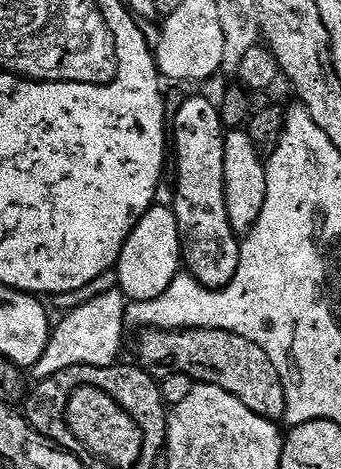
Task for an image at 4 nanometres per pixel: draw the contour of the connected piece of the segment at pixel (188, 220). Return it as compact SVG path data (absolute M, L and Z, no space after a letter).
M189 95L183 101L179 113L172 116L171 135L177 138L177 195L181 199L172 200L171 206L181 234L181 258L183 267L200 283L217 291L226 287L235 277L239 269L241 245L239 236L233 232L231 217L227 215L225 200L225 178L223 177L223 161L225 160L225 136L227 129L221 123L221 112L218 104L201 95Z

